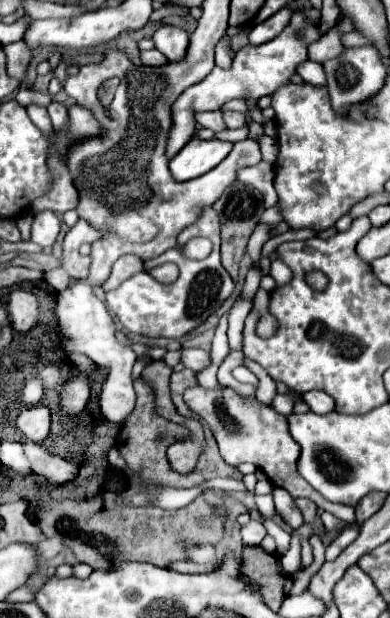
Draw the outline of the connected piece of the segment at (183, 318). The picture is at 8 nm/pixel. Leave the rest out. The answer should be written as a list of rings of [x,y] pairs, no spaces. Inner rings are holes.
[[[208,206],[204,212],[200,212],[194,226],[186,226],[184,232],[180,232],[178,244],[186,244],[194,236],[206,236],[214,242],[214,250],[208,256],[208,260],[200,260],[200,262],[188,260],[182,256],[182,252],[178,248],[172,248],[172,250],[166,250],[164,254],[144,262],[142,272],[134,274],[126,282],[122,282],[116,290],[106,292],[108,308],[118,316],[120,324],[126,330],[130,330],[132,334],[150,338],[180,338],[180,336],[188,334],[190,330],[194,330],[196,326],[200,326],[234,292],[234,282],[220,264],[220,218],[212,206]],[[166,262],[174,262],[180,268],[178,280],[172,284],[160,284],[148,272]]]

